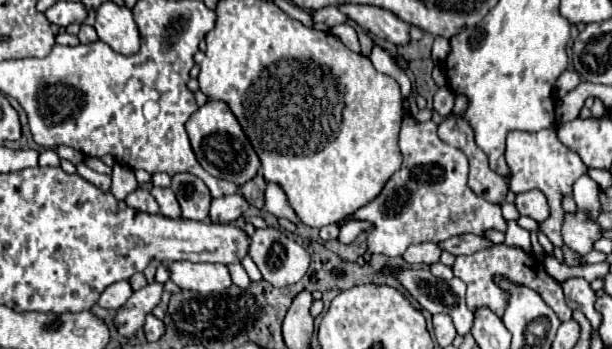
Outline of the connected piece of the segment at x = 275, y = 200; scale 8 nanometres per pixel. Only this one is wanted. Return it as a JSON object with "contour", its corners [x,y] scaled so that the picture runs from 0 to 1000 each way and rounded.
{"contour":[[[440,521],[433,539],[433,602],[453,625],[469,625],[489,642],[482,607],[475,602],[475,590],[469,590],[469,567],[462,567],[462,544],[456,544],[456,533],[449,533],[446,521]]]}

